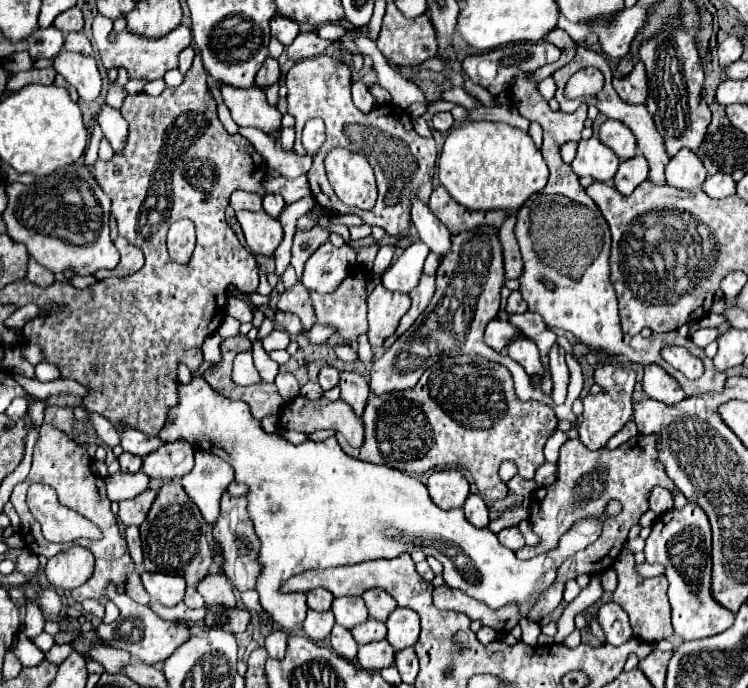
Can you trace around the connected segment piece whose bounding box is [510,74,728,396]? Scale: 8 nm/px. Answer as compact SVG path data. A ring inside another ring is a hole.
M518 74L512 78L510 88L518 88L514 94L514 106L526 120L536 120L544 128L544 158L550 168L548 184L542 188L540 194L548 196L566 196L570 200L528 200L524 208L518 210L518 222L516 222L516 240L520 244L520 252L524 258L524 274L520 278L522 284L522 298L528 304L530 312L536 312L544 318L544 322L550 328L572 332L582 344L588 344L590 352L602 352L613 359L613 363L638 362L642 366L656 364L662 366L670 376L674 376L680 386L684 388L686 396L696 396L704 392L722 392L728 374L718 372L712 364L712 358L708 358L706 372L698 380L688 380L682 372L666 364L660 356L660 350L664 346L682 344L696 356L706 360L704 350L696 348L690 338L680 336L678 332L666 332L666 334L652 334L644 338L642 334L636 334L636 346L630 346L632 338L622 332L620 318L618 318L618 304L616 294L610 282L610 230L600 214L598 206L588 198L584 188L578 182L578 176L572 172L568 164L562 162L560 146L570 140L580 140L580 132L584 128L586 120L586 106L578 108L572 114L564 114L560 110L550 110L548 102L538 92L538 82L530 80L532 74ZM542 278L552 280L556 284L556 290L548 290L542 284Z

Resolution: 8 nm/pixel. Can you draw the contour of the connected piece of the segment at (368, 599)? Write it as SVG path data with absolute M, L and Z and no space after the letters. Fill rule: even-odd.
M370 588L362 594L364 602L366 602L366 608L368 608L368 614L376 620L386 620L388 614L396 608L396 600L384 592L382 588Z

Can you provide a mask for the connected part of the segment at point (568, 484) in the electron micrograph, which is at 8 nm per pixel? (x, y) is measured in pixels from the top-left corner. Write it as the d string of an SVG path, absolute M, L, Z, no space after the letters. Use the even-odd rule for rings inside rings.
M638 434L636 438L624 442L616 450L602 448L602 450L588 450L580 440L568 440L560 448L560 458L558 458L558 480L552 486L538 488L540 500L530 502L530 522L532 530L542 538L540 546L524 546L522 550L516 552L520 560L528 560L532 556L550 552L556 548L560 536L580 518L586 516L598 516L604 522L602 536L584 548L582 552L572 554L568 560L564 560L558 568L558 576L552 582L552 586L536 600L536 604L530 608L530 618L540 620L548 616L562 600L562 590L564 584L570 578L576 578L578 574L600 574L602 570L610 568L612 562L618 558L620 550L626 544L628 530L638 524L638 516L642 516L648 509L648 495L654 486L668 488L670 492L674 490L672 480L664 472L664 464L658 460L656 452L656 436L642 436ZM610 500L618 500L622 504L620 514L616 516L606 516L604 508Z

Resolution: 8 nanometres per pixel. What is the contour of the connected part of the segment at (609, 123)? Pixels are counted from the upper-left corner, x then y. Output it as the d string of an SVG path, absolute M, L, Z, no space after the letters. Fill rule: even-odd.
M606 120L600 126L598 136L600 136L600 140L608 148L612 148L618 154L618 158L626 160L626 158L636 156L636 140L634 140L634 134L624 124L620 124L618 120Z

